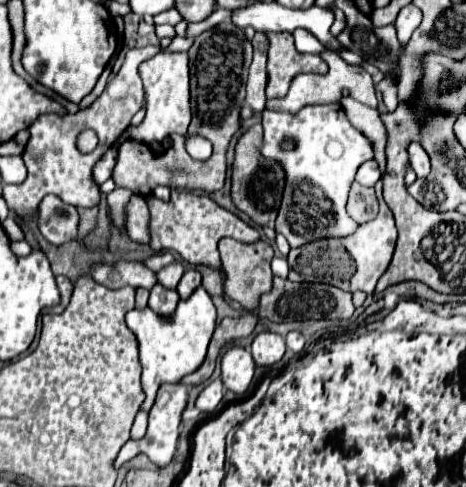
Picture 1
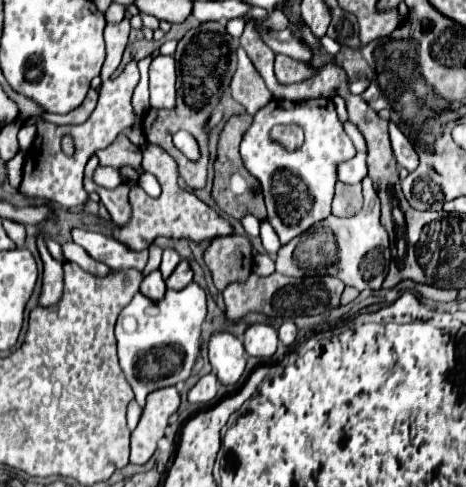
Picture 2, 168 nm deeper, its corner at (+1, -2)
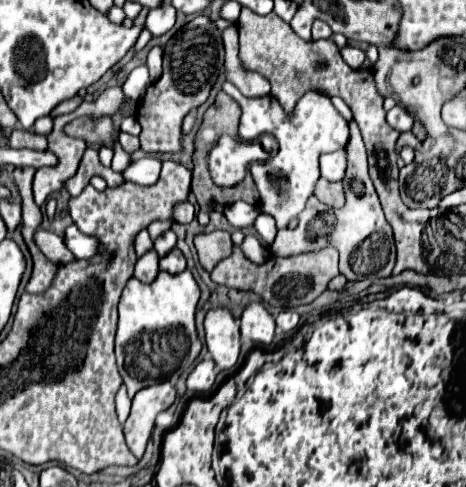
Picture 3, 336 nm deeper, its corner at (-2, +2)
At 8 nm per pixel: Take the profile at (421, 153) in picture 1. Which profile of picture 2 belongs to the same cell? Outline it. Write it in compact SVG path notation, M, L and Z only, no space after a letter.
M389 122L389 136L391 136L391 146L393 146L393 154L395 154L397 162L403 168L407 168L409 172L413 172L413 168L417 168L417 164L419 164L415 148L393 122Z

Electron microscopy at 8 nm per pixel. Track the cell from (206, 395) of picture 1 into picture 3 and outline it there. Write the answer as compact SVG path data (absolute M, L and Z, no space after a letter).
M202 360L194 370L192 374L188 376L186 380L186 386L190 392L196 392L196 394L208 394L214 386L214 380L216 380L216 368L214 368L214 362L212 360Z

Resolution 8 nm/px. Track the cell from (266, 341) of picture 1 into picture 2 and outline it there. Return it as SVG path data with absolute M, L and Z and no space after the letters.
M251 324L243 334L243 344L249 356L271 358L277 350L277 330L269 324Z

